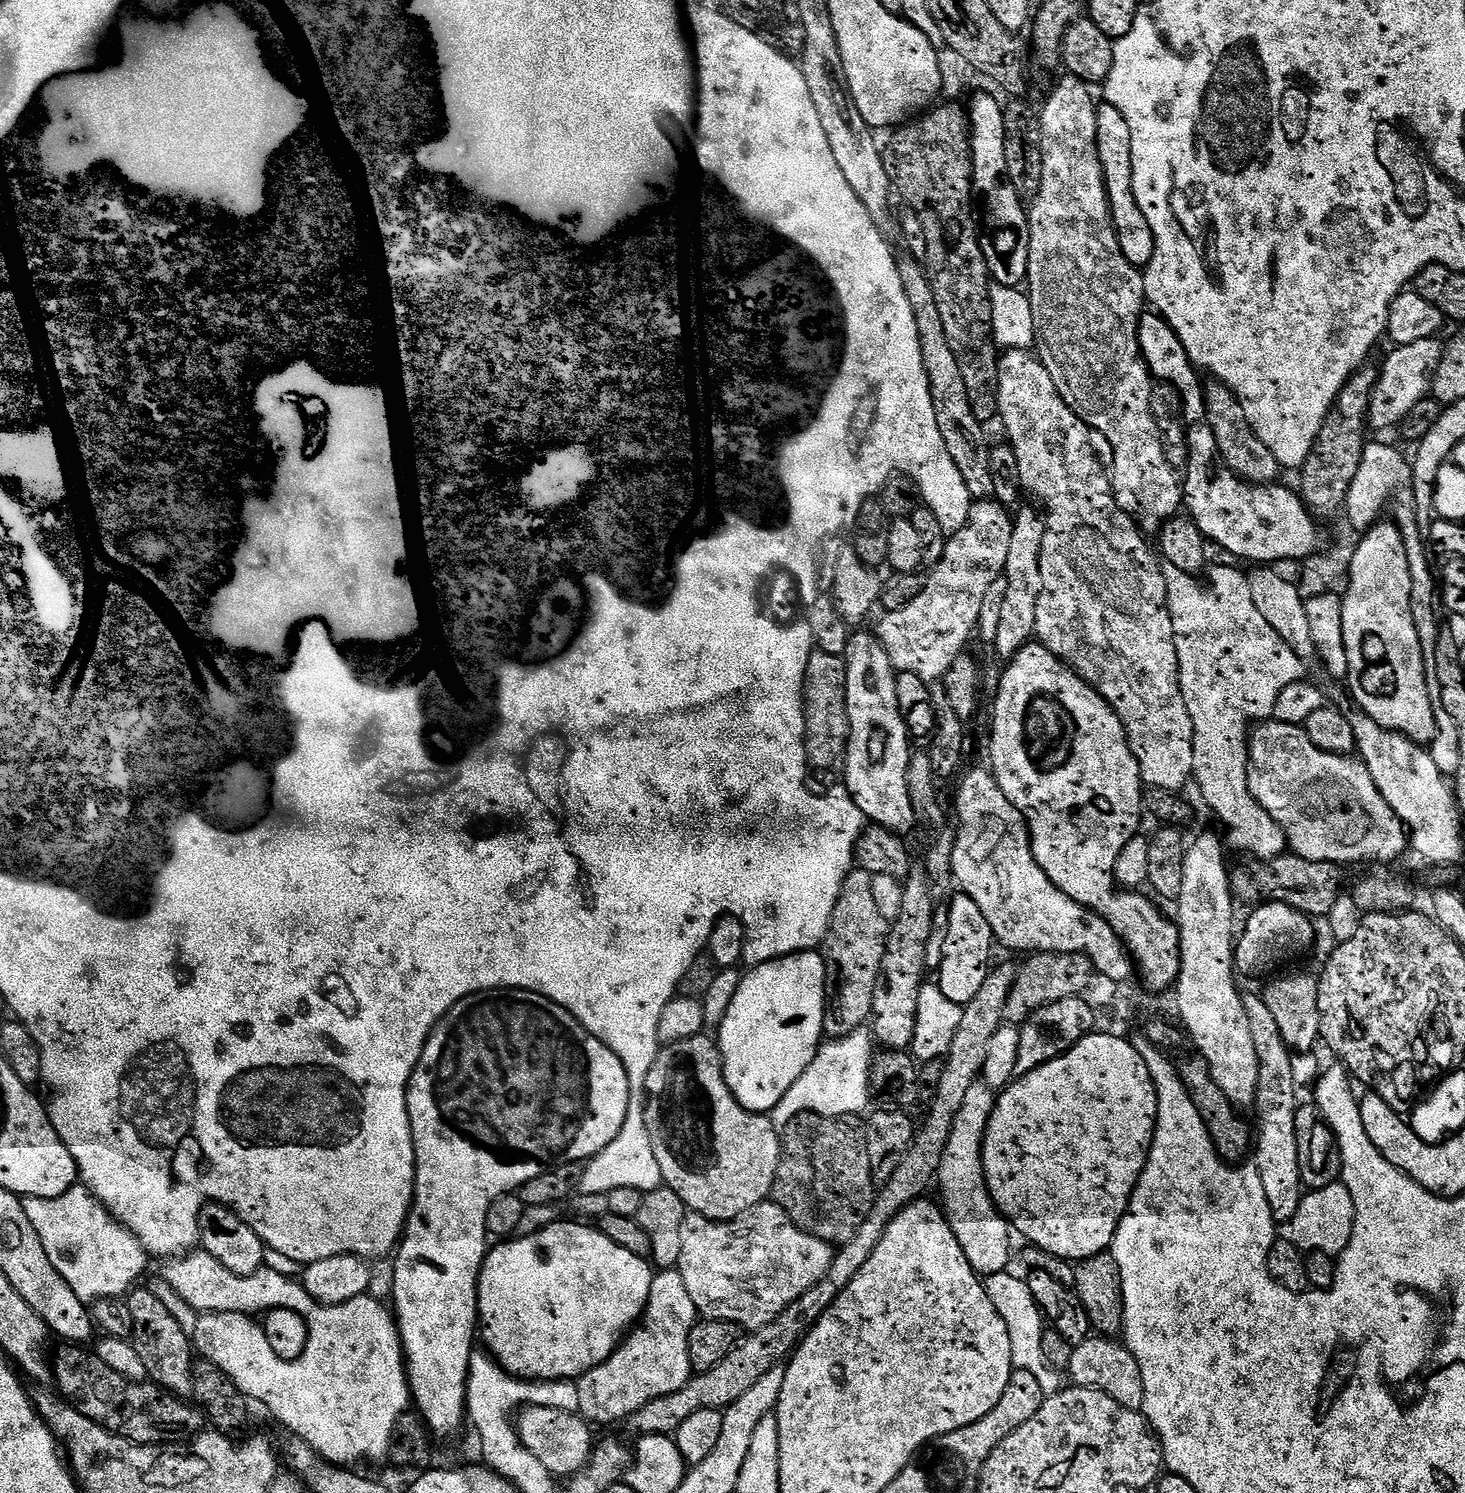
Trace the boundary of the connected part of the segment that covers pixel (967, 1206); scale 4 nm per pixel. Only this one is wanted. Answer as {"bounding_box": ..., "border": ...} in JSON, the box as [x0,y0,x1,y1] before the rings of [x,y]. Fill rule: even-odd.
{"bounding_box":[936,1082,1013,1278],"border":[[[977,1082],[967,1091],[958,1114],[954,1117],[953,1129],[942,1154],[942,1166],[936,1172],[938,1188],[941,1188],[939,1203],[944,1210],[966,1262],[976,1271],[977,1276],[987,1278],[999,1272],[1009,1271],[1012,1260],[1013,1229],[992,1200],[992,1195],[984,1173],[984,1135],[992,1112],[996,1108],[998,1096],[983,1082]]]}

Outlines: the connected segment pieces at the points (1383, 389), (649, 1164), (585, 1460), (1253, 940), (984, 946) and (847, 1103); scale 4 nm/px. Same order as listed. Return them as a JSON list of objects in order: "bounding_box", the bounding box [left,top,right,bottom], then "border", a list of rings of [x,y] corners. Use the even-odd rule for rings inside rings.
[{"bounding_box":[1368,339,1445,429],"border":[[[1439,339],[1423,340],[1422,342],[1410,342],[1393,347],[1392,353],[1385,358],[1380,368],[1380,380],[1372,395],[1372,401],[1368,407],[1368,423],[1373,429],[1395,429],[1429,395],[1430,381],[1436,368],[1440,365],[1440,359],[1445,350]]]},{"bounding_box":[579,1102,664,1220],"border":[[[634,1102],[628,1107],[628,1117],[618,1138],[606,1150],[587,1161],[580,1186],[586,1192],[588,1188],[589,1194],[583,1193],[579,1197],[580,1210],[593,1220],[599,1220],[610,1212],[608,1193],[627,1188],[642,1193],[653,1192],[655,1188],[663,1184],[664,1175],[658,1166],[658,1158],[654,1158],[654,1146],[650,1142],[650,1134],[644,1121],[644,1104]]]},{"bounding_box":[515,1406,594,1477],"border":[[[528,1406],[519,1413],[515,1425],[520,1441],[534,1454],[534,1458],[538,1458],[538,1462],[542,1462],[542,1466],[546,1466],[546,1470],[550,1470],[550,1474],[554,1477],[574,1477],[588,1465],[592,1458],[594,1428],[577,1413]]]},{"bounding_box":[1234,902,1316,977],"border":[[[1264,902],[1251,909],[1248,925],[1243,925],[1234,944],[1236,971],[1241,977],[1264,976],[1291,960],[1296,960],[1316,940],[1313,917],[1288,904]]]},{"bounding_box":[938,894,994,1006],"border":[[[963,894],[953,895],[948,908],[950,910],[950,932],[946,939],[944,961],[941,962],[938,971],[938,977],[940,977],[938,985],[942,994],[951,1002],[965,1006],[975,998],[988,977],[990,971],[988,959],[992,956],[992,948],[994,949],[994,937],[990,930],[990,922],[986,922],[986,914],[982,914],[982,910],[978,906],[978,902],[974,902],[974,898]]]},{"bounding_box":[770,1029,874,1132],"border":[[[860,1029],[846,1039],[823,1043],[810,1066],[780,1105],[772,1109],[770,1119],[777,1131],[782,1132],[797,1116],[806,1112],[830,1118],[861,1115],[867,1106],[871,1091],[871,1065],[874,1059],[874,1038],[867,1029]]]}]

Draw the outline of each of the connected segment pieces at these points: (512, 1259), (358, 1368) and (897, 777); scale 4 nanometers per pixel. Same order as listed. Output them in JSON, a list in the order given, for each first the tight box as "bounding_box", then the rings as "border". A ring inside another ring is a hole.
[{"bounding_box":[478,1222,654,1381],"border":[[[555,1222],[544,1227],[537,1227],[535,1230],[529,1231],[529,1236],[525,1234],[517,1235],[515,1238],[505,1239],[497,1246],[489,1247],[488,1254],[484,1258],[484,1265],[480,1271],[480,1285],[478,1286],[478,1298],[480,1299],[480,1319],[478,1321],[479,1327],[482,1329],[482,1344],[485,1349],[490,1353],[493,1360],[496,1361],[500,1367],[508,1371],[512,1376],[518,1376],[522,1380],[570,1380],[577,1381],[580,1377],[584,1376],[590,1370],[594,1370],[594,1366],[598,1366],[602,1362],[606,1362],[612,1357],[613,1352],[620,1347],[626,1333],[643,1317],[644,1307],[648,1305],[648,1299],[650,1298],[650,1286],[652,1285],[652,1278],[654,1275],[654,1268],[651,1263],[645,1257],[639,1256],[638,1254],[630,1254],[630,1250],[622,1250],[622,1246],[618,1246],[614,1242],[610,1242],[610,1238],[606,1238],[606,1234],[600,1232],[599,1227],[592,1226],[587,1228],[584,1224],[562,1224],[562,1222]]]},{"bounding_box":[162,1250,411,1466],"border":[[[203,1250],[193,1251],[191,1254],[185,1255],[183,1258],[172,1258],[167,1261],[168,1269],[162,1272],[165,1280],[168,1280],[170,1286],[174,1288],[190,1304],[190,1306],[200,1314],[205,1312],[218,1312],[210,1318],[203,1317],[199,1321],[199,1327],[194,1332],[194,1346],[197,1353],[205,1361],[218,1365],[227,1376],[238,1386],[241,1395],[248,1397],[251,1401],[258,1400],[267,1410],[284,1424],[288,1429],[292,1430],[292,1434],[299,1439],[304,1440],[307,1444],[315,1449],[321,1457],[328,1463],[337,1466],[352,1466],[354,1462],[362,1462],[366,1460],[380,1460],[384,1456],[389,1455],[392,1445],[393,1430],[396,1428],[400,1417],[409,1409],[411,1391],[407,1380],[407,1367],[404,1359],[403,1344],[400,1338],[399,1325],[395,1321],[393,1313],[385,1306],[380,1304],[374,1296],[359,1296],[351,1299],[350,1302],[340,1303],[338,1306],[326,1306],[320,1304],[316,1299],[311,1298],[306,1292],[303,1283],[299,1279],[283,1276],[277,1272],[270,1271],[269,1268],[263,1267],[260,1271],[250,1274],[249,1276],[239,1276],[238,1274],[230,1274],[230,1270],[226,1270],[226,1266],[222,1266],[222,1262],[218,1262],[214,1257],[209,1256]],[[275,1308],[285,1308],[286,1310],[294,1310],[298,1314],[302,1314],[303,1320],[307,1322],[308,1338],[306,1350],[296,1360],[284,1360],[278,1358],[274,1350],[270,1347],[270,1342],[266,1339],[263,1327],[248,1317],[251,1312],[260,1312],[259,1314],[267,1314],[273,1312]]]},{"bounding_box":[846,630,916,834],"border":[[[856,630],[849,635],[846,653],[848,717],[852,727],[848,739],[846,788],[871,823],[905,834],[913,830],[916,820],[907,786],[910,741],[898,706],[898,673],[890,654],[884,649],[884,643],[871,631],[860,631],[864,630]]]}]

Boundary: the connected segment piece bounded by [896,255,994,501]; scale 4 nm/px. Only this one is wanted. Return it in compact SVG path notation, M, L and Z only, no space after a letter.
M901 255L896 266L902 278L902 290L906 290L906 298L910 298L910 310L914 310L914 322L918 322L922 360L930 382L938 430L942 430L942 442L946 442L946 450L950 450L950 458L954 458L954 466L958 466L958 474L962 474L962 482L966 482L966 490L970 490L973 501L993 499L994 474L990 470L992 448L984 437L985 425L980 424L978 418L974 418L974 410L970 410L970 394L966 394L966 382L958 367L958 358L954 358L954 350L950 350L950 342L946 342L942 314L938 314L925 265L919 259L908 256Z

